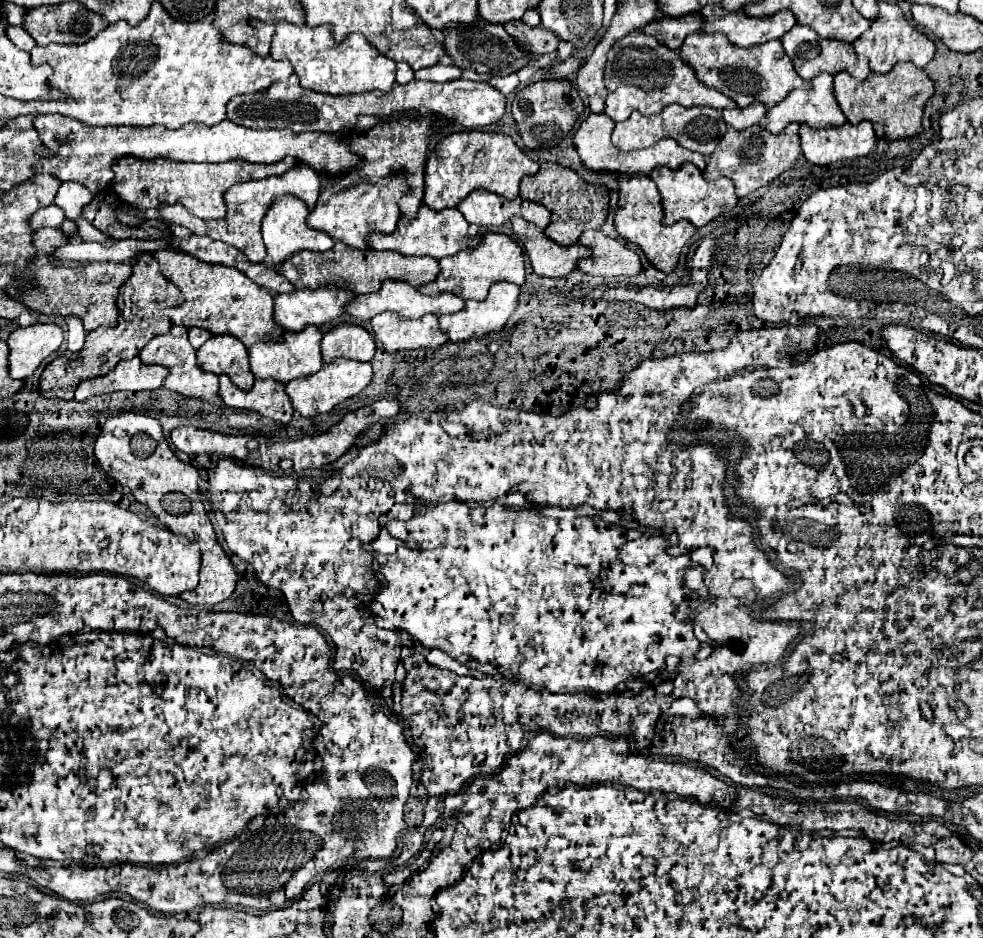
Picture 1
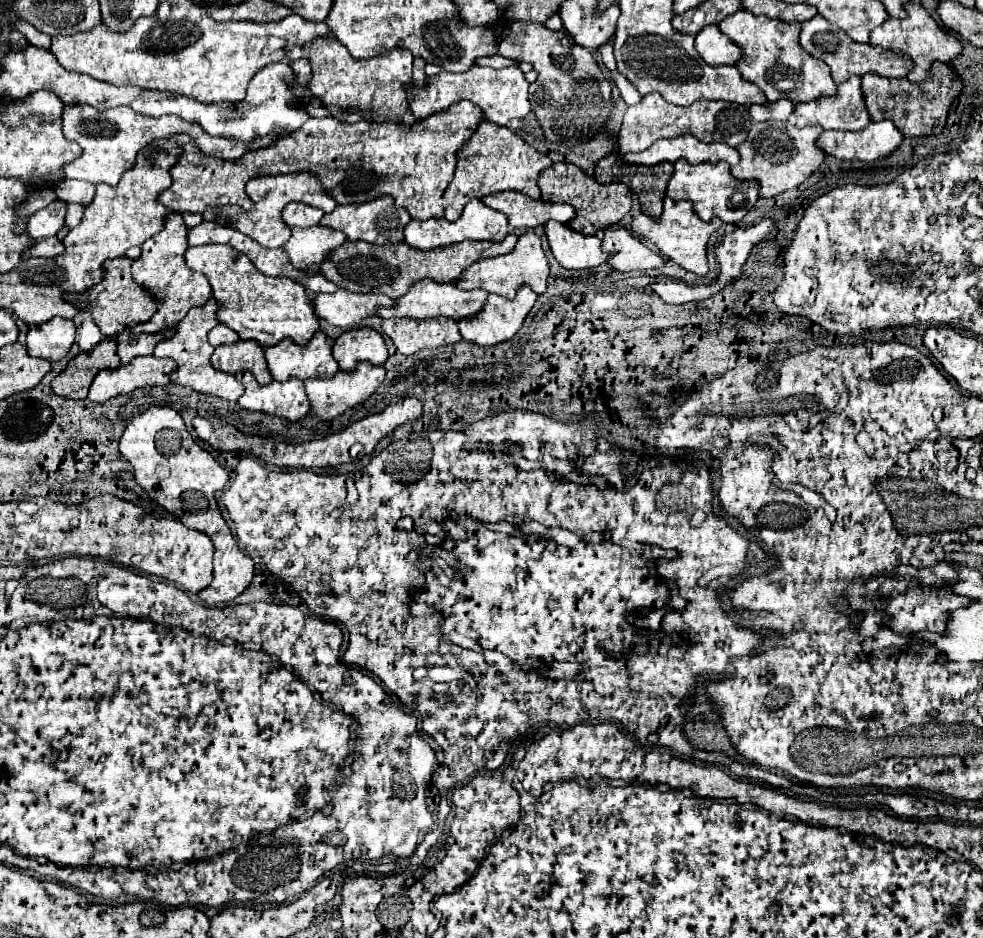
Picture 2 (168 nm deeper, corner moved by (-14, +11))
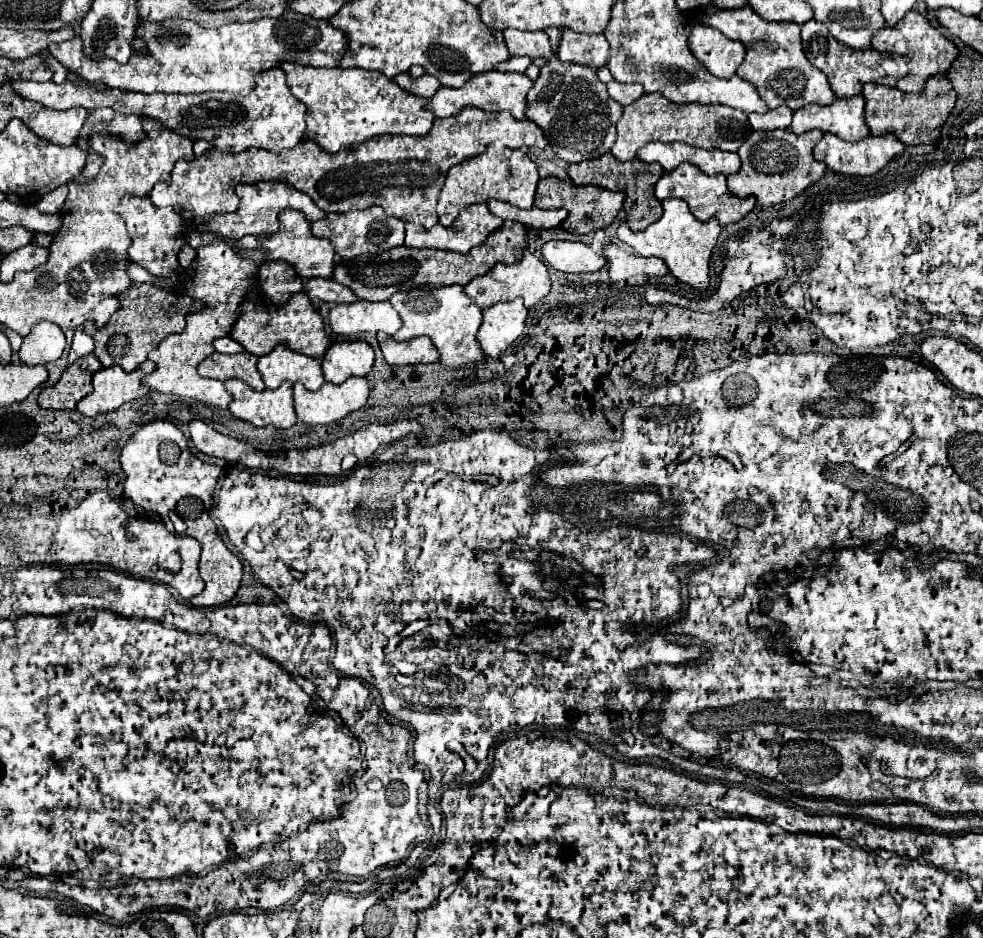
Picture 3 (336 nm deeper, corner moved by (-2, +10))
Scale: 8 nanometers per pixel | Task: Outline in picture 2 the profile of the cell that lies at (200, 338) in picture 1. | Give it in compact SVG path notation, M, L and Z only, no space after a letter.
M218 325L216 329L210 331L208 339L210 339L210 343L212 343L214 347L218 347L218 345L224 345L224 343L236 343L240 337L238 337L238 333L232 331L230 327L226 327L226 325Z

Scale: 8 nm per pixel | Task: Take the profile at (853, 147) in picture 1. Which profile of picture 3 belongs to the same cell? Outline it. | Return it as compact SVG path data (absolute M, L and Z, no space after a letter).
M824 134L824 138L816 144L814 148L814 158L824 162L828 168L840 174L856 174L856 176L870 176L876 174L880 168L884 168L896 154L900 154L906 146L894 138L894 134L884 134L882 138L878 136L866 136L858 142L846 142L834 134Z

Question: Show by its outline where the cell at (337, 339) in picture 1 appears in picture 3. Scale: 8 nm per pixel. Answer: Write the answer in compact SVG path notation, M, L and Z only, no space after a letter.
M336 340L322 358L326 382L342 384L350 376L366 376L372 370L374 350L366 340Z

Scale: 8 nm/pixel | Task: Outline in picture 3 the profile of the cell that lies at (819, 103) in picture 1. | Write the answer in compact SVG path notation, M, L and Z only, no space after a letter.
M858 94L854 98L836 98L830 106L802 106L794 112L790 130L802 134L808 130L822 130L840 136L842 140L862 140L870 134L864 122L864 98Z

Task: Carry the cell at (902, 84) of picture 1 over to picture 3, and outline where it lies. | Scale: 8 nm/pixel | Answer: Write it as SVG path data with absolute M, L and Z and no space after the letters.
M944 74L930 76L926 80L924 92L918 92L918 94L908 94L898 88L888 88L888 86L878 86L878 84L866 84L862 88L862 96L866 100L866 124L868 124L870 132L874 136L892 132L908 146L936 142L940 136L940 128L946 122L946 118L952 112L954 102L956 102L956 92Z

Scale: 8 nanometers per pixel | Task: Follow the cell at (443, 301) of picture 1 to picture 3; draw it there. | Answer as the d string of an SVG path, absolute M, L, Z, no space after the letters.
M444 286L438 290L422 288L422 290L406 290L398 292L390 298L392 306L402 318L402 330L398 330L392 338L394 340L410 340L414 336L428 336L432 338L434 346L440 352L440 362L450 368L470 366L484 358L476 342L476 332L482 324L482 310L470 302L462 286Z

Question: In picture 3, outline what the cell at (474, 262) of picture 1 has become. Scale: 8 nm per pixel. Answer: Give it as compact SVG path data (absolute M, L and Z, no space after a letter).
M524 250L524 256L520 262L512 264L512 266L504 266L502 262L496 264L492 270L488 270L486 274L478 276L478 278L472 278L470 284L464 286L464 292L480 306L480 308L486 308L486 306L492 306L496 302L510 302L514 298L522 298L524 300L524 306L530 308L534 302L538 302L544 294L548 294L550 290L550 278L548 278L548 270L546 270L546 264L542 260L538 260L536 256L532 256L528 250Z

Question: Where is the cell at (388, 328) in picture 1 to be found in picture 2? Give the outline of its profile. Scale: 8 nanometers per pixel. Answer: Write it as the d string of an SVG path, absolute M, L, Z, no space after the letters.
M384 319L382 331L392 339L402 355L414 355L422 349L454 345L462 337L454 321L398 321Z

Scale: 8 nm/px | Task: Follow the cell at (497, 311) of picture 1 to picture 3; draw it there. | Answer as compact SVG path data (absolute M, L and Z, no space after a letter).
M522 298L512 302L498 302L484 312L482 326L478 330L478 344L486 356L498 358L524 330L526 306Z

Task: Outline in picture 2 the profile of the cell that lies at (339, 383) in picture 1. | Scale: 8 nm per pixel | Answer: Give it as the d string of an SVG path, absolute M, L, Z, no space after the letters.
M362 363L362 365L358 365L358 369L354 373L338 371L334 375L334 379L306 379L304 381L304 389L306 389L306 395L310 399L310 407L312 407L314 415L318 419L322 419L322 421L332 421L334 417L342 415L346 409L356 407L356 405L364 403L366 399L370 399L370 395L384 381L384 375L386 375L384 367Z

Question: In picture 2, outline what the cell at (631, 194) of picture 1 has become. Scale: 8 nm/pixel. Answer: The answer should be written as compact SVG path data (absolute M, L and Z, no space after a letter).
M664 199L664 213L660 219L654 217L646 217L646 215L638 215L632 221L632 231L644 239L648 239L650 243L654 243L660 253L664 257L668 257L670 261L678 263L680 267L684 267L686 271L692 271L696 275L706 275L708 273L708 257L706 257L706 245L710 235L722 227L722 221L718 221L718 217L710 223L704 223L692 209L690 201L672 201L672 199Z

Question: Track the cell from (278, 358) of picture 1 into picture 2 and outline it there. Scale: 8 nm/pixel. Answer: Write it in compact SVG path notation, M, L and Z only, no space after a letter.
M318 331L308 345L296 345L286 339L266 349L266 361L276 381L288 381L290 377L334 377L338 363L332 357L332 345L326 335Z

